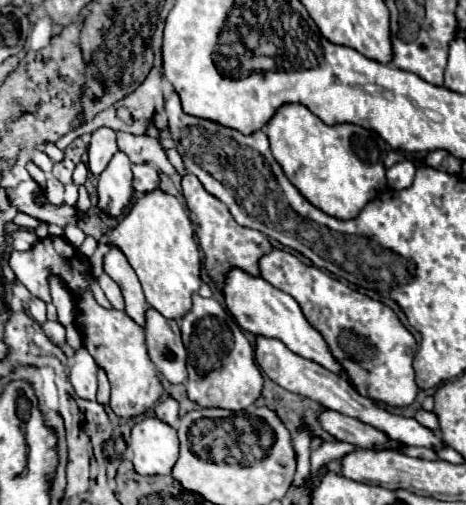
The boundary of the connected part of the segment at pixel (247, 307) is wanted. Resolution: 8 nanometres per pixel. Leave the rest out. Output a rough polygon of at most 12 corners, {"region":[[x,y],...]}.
{"region":[[241,268],[223,296],[243,330],[343,376],[289,294]]}

